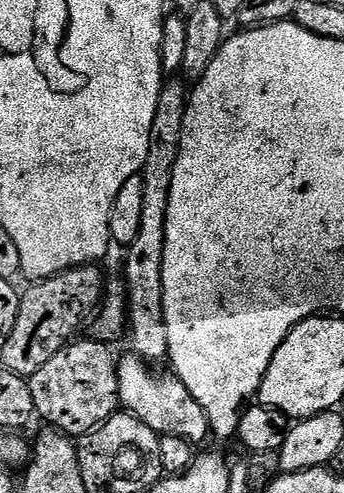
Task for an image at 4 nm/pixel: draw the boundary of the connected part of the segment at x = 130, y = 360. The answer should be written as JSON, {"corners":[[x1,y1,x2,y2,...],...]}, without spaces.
{"corners":[[136,355,122,356,117,363,119,375,120,408,126,413,134,413,140,421,147,423,151,431,161,437,181,437,184,441,210,440,209,420,199,407,195,395,183,387,183,383,172,372,156,373,154,366]]}

